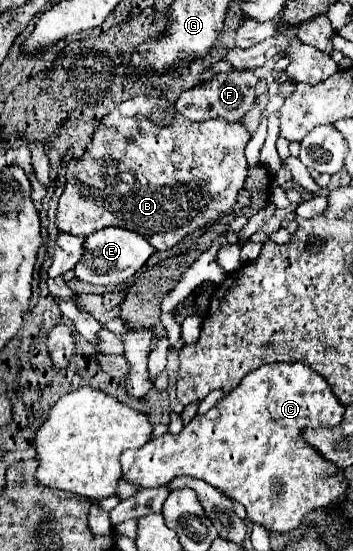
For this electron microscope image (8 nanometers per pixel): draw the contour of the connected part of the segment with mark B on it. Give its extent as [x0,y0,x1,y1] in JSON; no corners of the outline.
[56,113,250,251]

